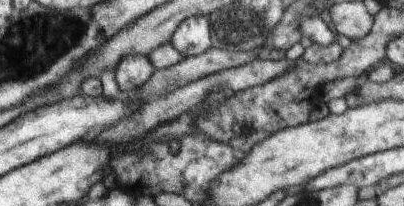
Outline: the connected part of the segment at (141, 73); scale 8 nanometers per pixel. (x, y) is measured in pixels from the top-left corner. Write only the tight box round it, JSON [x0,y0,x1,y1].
[113,53,155,95]

